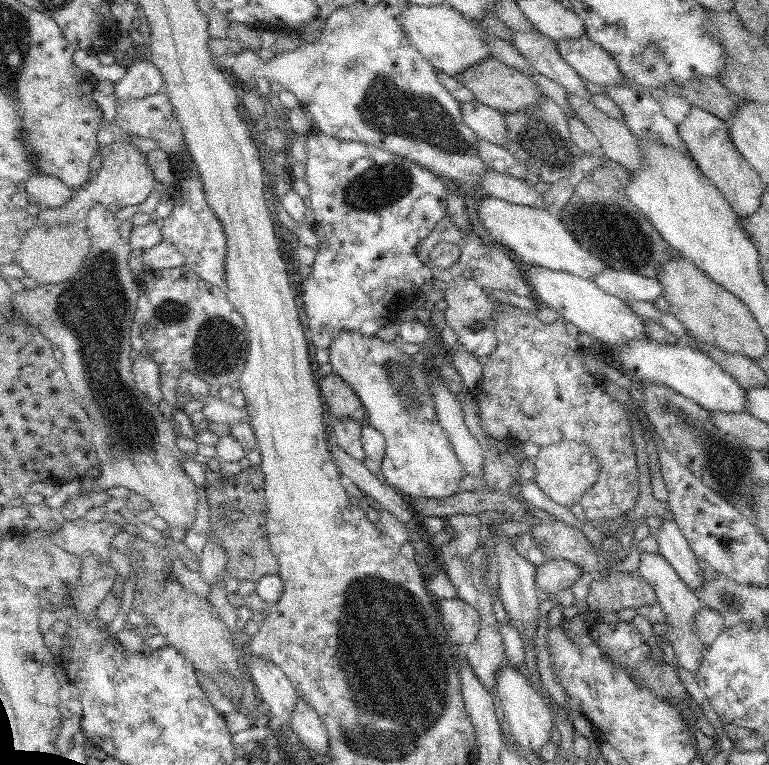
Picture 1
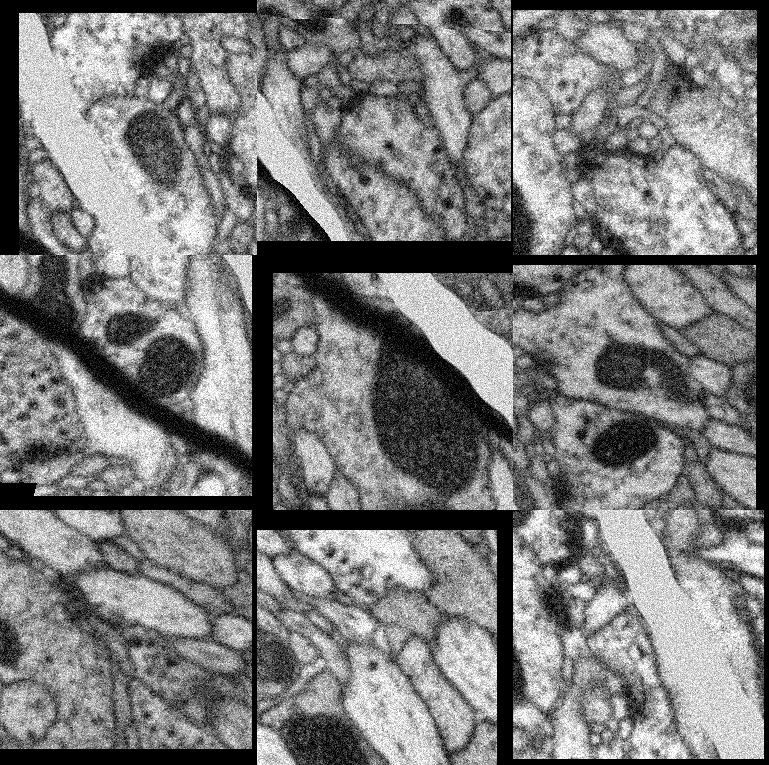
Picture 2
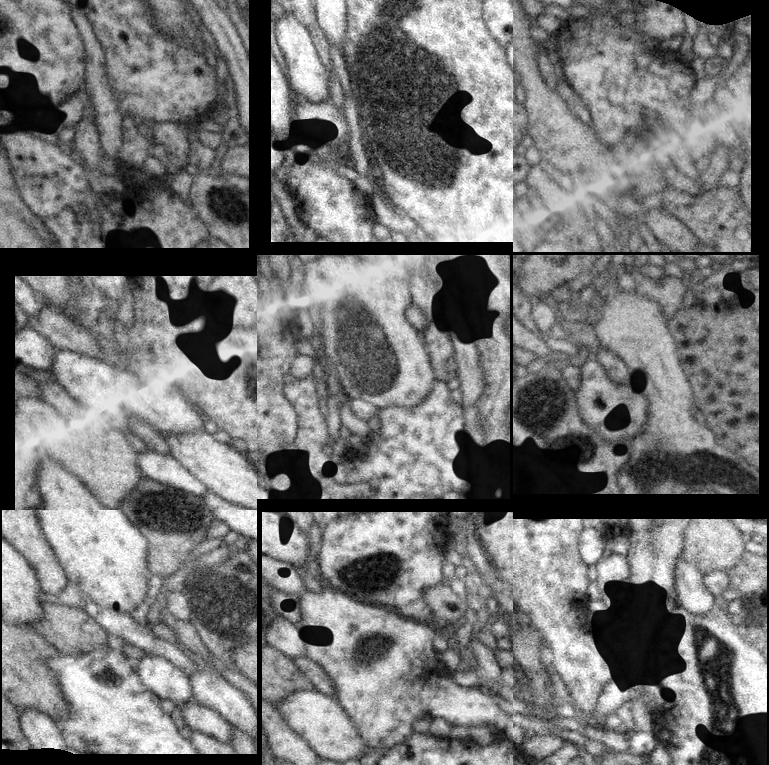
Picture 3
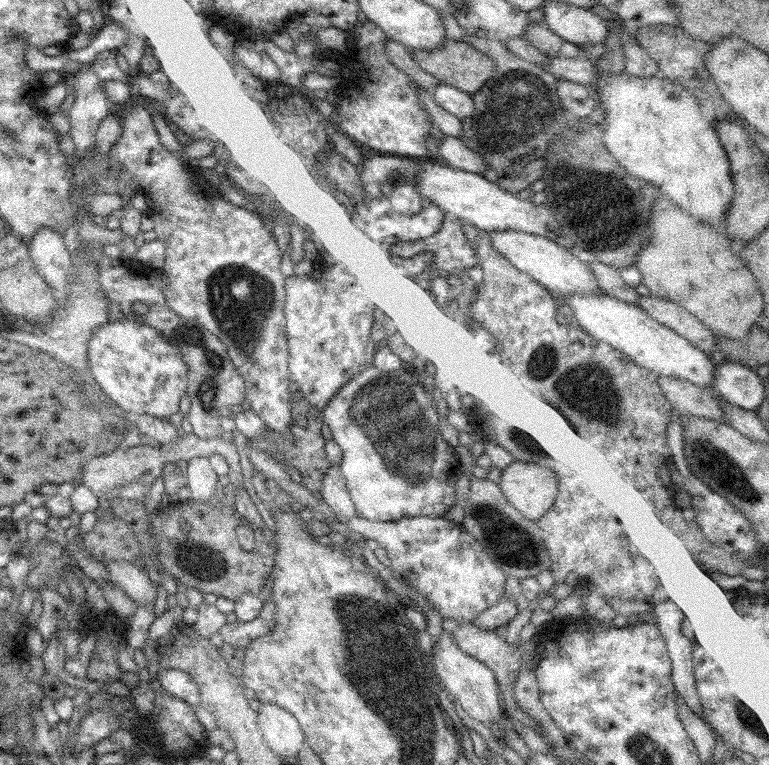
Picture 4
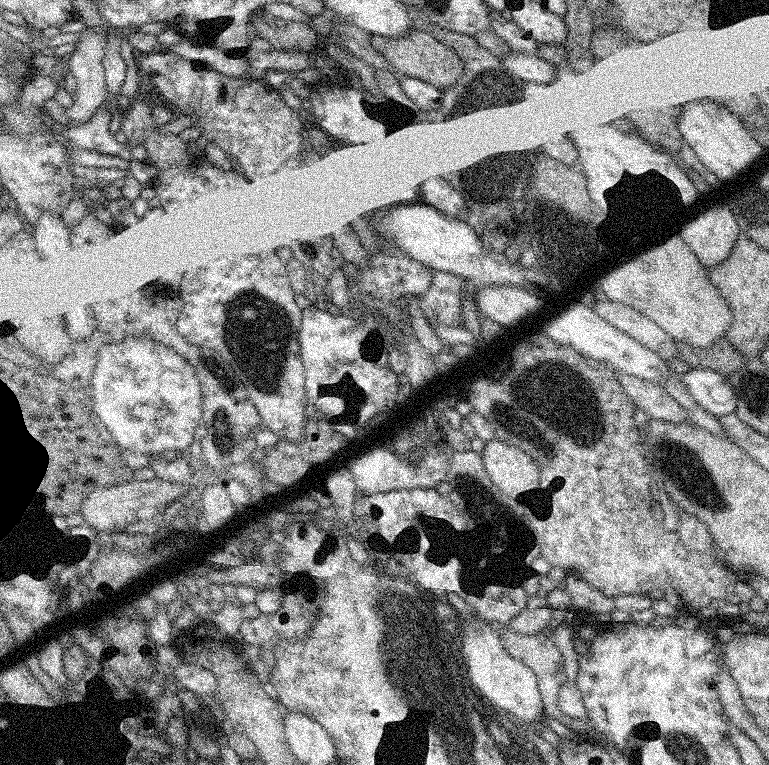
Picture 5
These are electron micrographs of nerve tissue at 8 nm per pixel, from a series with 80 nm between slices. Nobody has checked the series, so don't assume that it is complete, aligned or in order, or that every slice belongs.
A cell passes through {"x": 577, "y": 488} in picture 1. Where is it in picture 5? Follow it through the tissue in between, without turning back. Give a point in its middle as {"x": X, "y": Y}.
{"x": 514, "y": 472}

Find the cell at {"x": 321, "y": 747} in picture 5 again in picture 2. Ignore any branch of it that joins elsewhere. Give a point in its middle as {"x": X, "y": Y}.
{"x": 318, "y": 466}

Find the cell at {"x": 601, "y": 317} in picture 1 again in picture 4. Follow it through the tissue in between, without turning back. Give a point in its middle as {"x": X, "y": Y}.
{"x": 544, "y": 261}

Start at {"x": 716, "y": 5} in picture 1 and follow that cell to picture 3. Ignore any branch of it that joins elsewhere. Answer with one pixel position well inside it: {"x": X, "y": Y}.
{"x": 42, "y": 732}

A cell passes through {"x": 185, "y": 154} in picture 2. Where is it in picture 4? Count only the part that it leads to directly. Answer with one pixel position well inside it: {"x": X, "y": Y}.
{"x": 393, "y": 461}

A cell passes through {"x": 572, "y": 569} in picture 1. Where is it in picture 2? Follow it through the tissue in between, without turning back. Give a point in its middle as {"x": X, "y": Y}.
{"x": 304, "y": 62}

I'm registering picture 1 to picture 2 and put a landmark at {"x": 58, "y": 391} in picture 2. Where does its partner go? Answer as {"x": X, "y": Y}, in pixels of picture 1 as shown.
{"x": 75, "y": 420}

